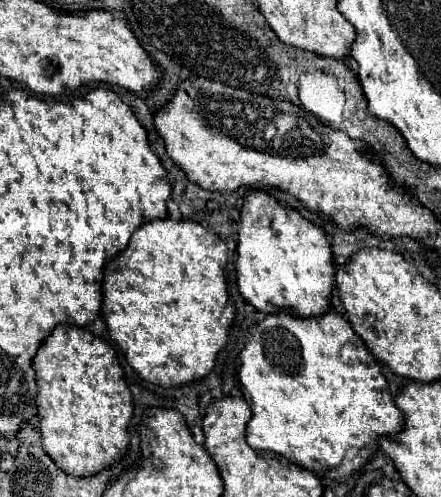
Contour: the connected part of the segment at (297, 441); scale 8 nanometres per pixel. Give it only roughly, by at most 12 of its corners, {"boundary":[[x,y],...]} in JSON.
{"boundary":[[269,313],[237,379],[247,445],[323,477],[403,415],[339,313]]}

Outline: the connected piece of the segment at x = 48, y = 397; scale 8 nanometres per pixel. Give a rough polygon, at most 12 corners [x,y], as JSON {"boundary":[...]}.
{"boundary":[[57,325],[35,355],[43,451],[85,477],[129,454],[115,347]]}

